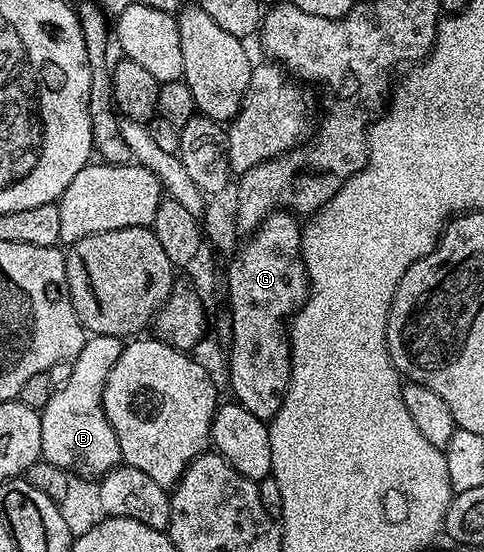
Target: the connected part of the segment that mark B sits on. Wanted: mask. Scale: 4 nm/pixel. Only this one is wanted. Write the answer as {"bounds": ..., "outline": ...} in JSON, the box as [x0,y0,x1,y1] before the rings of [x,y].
{"bounds":[40,336,124,479],"outline":[[[88,336],[81,351],[72,360],[72,374],[68,381],[52,392],[49,403],[45,403],[45,407],[40,412],[42,460],[67,470],[68,474],[90,479],[102,477],[103,474],[108,473],[110,469],[114,469],[122,462],[123,456],[119,440],[103,410],[103,389],[107,385],[109,371],[113,367],[113,363],[117,363],[123,347],[124,342],[117,337]]]}

